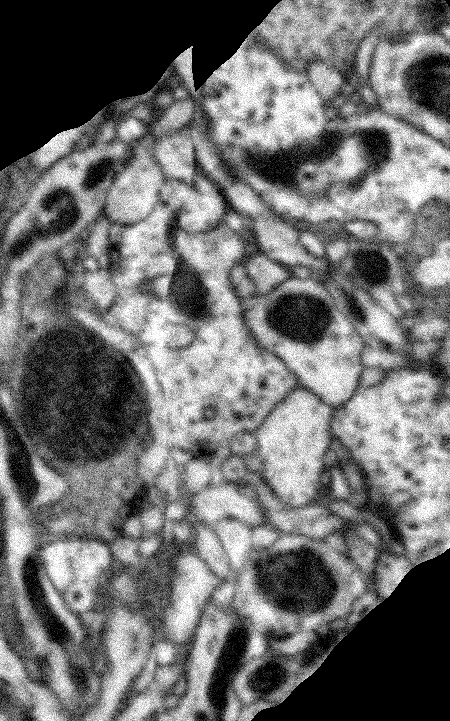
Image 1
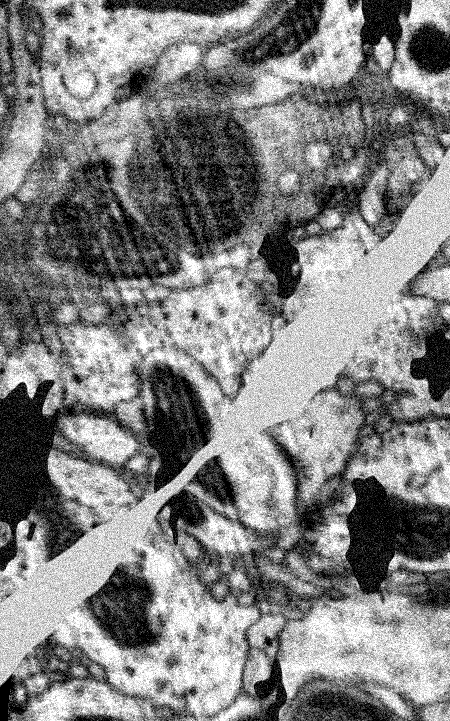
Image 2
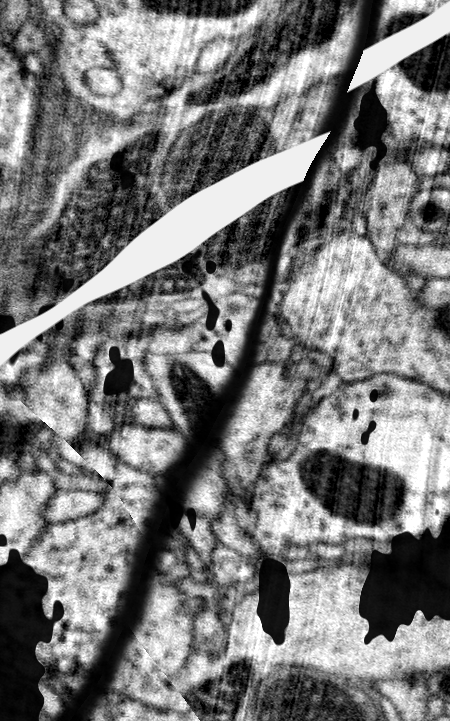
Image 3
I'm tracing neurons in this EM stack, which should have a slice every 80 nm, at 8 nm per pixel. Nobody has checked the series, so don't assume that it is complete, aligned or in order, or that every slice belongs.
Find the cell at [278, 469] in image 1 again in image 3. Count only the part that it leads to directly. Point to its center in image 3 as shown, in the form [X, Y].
[251, 401]

